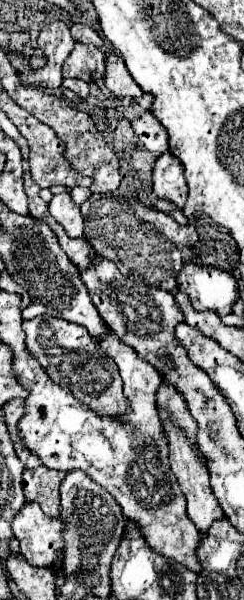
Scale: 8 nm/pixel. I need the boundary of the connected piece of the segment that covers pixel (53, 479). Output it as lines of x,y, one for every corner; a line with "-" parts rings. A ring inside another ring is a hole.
41,465
39,469
23,471
25,499
39,503
41,509
53,517
59,515
59,485
61,485
59,471
47,469
45,465

